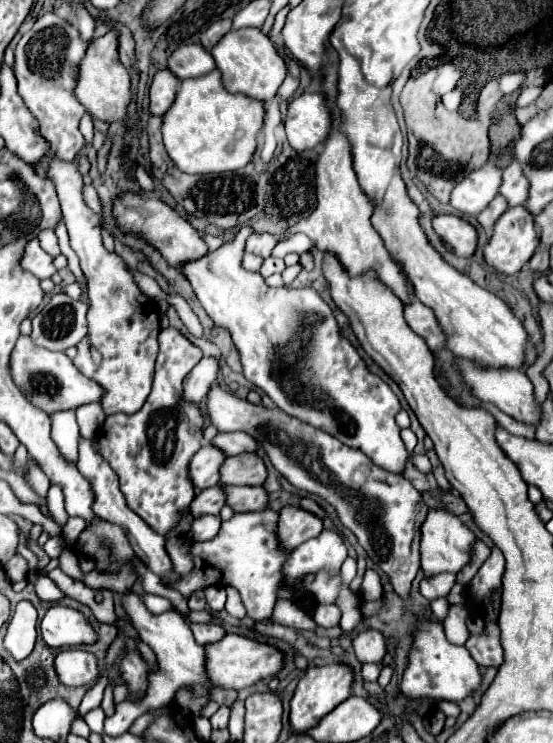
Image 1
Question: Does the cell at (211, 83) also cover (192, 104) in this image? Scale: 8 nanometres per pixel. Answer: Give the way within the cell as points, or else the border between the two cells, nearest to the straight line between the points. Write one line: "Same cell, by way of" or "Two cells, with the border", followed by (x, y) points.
Same cell, by way of (195, 90)

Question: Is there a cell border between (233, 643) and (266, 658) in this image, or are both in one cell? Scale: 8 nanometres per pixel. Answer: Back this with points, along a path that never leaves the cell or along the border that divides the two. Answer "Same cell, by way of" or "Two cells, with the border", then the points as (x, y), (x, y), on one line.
Same cell, by way of (249, 654)

